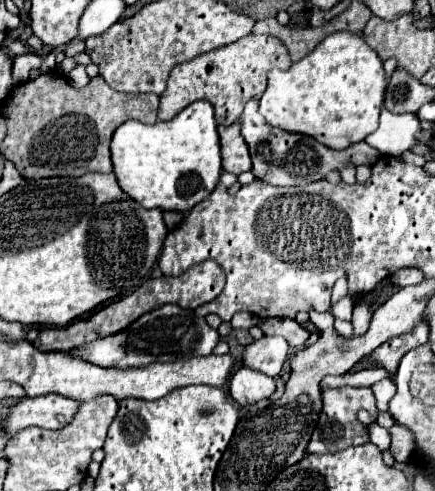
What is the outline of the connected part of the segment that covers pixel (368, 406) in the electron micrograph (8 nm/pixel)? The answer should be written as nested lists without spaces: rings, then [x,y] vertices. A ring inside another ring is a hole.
[[[343,386],[343,388],[333,388],[333,390],[323,390],[323,410],[319,416],[319,422],[313,430],[313,436],[307,446],[307,454],[329,454],[343,450],[347,446],[359,446],[369,440],[367,428],[357,420],[357,412],[365,408],[367,412],[375,412],[375,398],[371,388],[353,388],[353,386]]]

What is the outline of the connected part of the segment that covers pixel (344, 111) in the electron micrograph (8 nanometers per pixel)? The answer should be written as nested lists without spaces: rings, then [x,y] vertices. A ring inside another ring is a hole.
[[[333,32],[289,70],[271,70],[259,112],[271,126],[313,136],[321,144],[343,150],[365,140],[377,124],[385,98],[385,72],[377,52],[361,34]]]

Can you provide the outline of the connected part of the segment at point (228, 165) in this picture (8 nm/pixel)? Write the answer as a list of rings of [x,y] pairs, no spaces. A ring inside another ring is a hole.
[[[233,122],[231,126],[219,126],[221,138],[221,154],[223,154],[223,170],[231,174],[241,174],[251,170],[249,148],[239,132],[241,122]]]

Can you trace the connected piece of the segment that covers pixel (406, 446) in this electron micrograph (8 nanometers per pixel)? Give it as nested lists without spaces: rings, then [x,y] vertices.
[[[395,424],[395,426],[391,426],[389,430],[391,430],[391,436],[393,436],[389,450],[391,450],[391,454],[395,456],[395,460],[399,460],[399,462],[409,460],[411,454],[415,452],[415,448],[417,448],[411,430],[405,428],[405,426],[401,426],[401,424]]]

